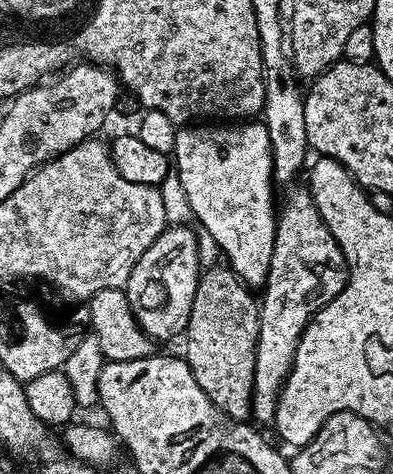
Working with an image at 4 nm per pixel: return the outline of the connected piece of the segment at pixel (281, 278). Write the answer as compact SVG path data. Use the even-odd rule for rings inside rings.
M301 184L297 190L292 190L284 198L284 207L279 207L278 217L274 222L274 237L272 254L266 259L266 277L262 287L264 299L259 299L260 327L258 328L258 344L254 356L254 388L252 389L251 417L257 423L275 423L276 409L280 399L280 390L288 373L292 370L292 361L298 348L298 340L308 327L314 315L348 283L348 265L342 256L342 248L338 248L338 240L330 236L330 228L322 220L318 208L312 202L312 191L307 185Z

